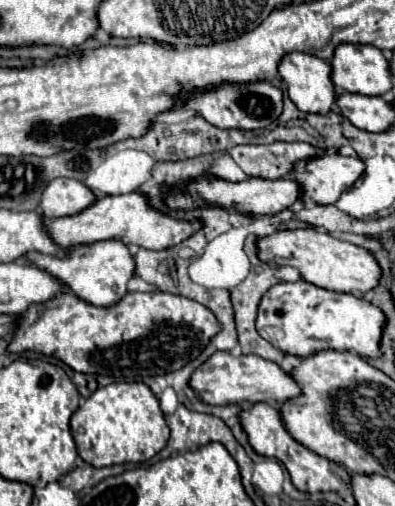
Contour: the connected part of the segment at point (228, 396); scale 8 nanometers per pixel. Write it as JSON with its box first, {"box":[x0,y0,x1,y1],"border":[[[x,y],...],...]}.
{"box":[190,351,302,405],"border":[[[228,351],[214,353],[190,379],[192,389],[200,393],[200,399],[210,405],[254,405],[260,401],[266,403],[286,403],[296,399],[302,391],[294,377],[286,373],[280,365],[266,361],[256,355],[232,355]]]}

